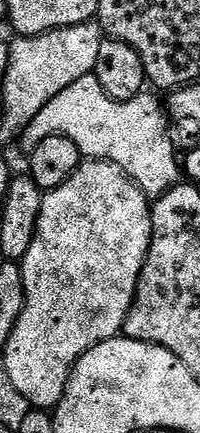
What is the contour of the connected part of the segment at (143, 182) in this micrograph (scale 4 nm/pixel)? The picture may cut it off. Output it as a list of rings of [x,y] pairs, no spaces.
[[[89,73],[67,86],[39,110],[21,132],[17,146],[20,146],[22,155],[28,156],[44,138],[53,135],[68,137],[78,146],[82,157],[109,160],[120,166],[146,195],[164,195],[180,181],[181,164],[167,134],[169,118],[166,109],[150,94],[144,92],[129,102],[115,102],[99,85],[97,76]]]

